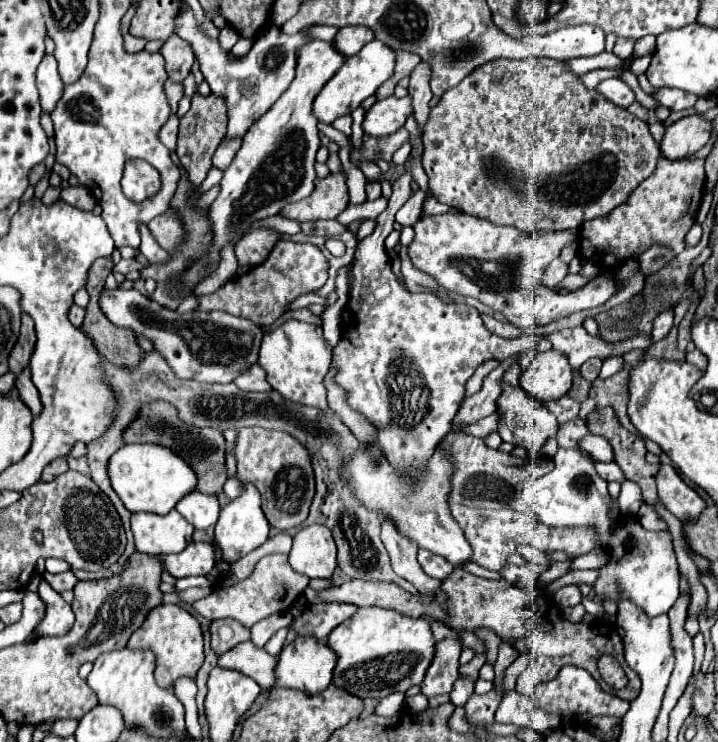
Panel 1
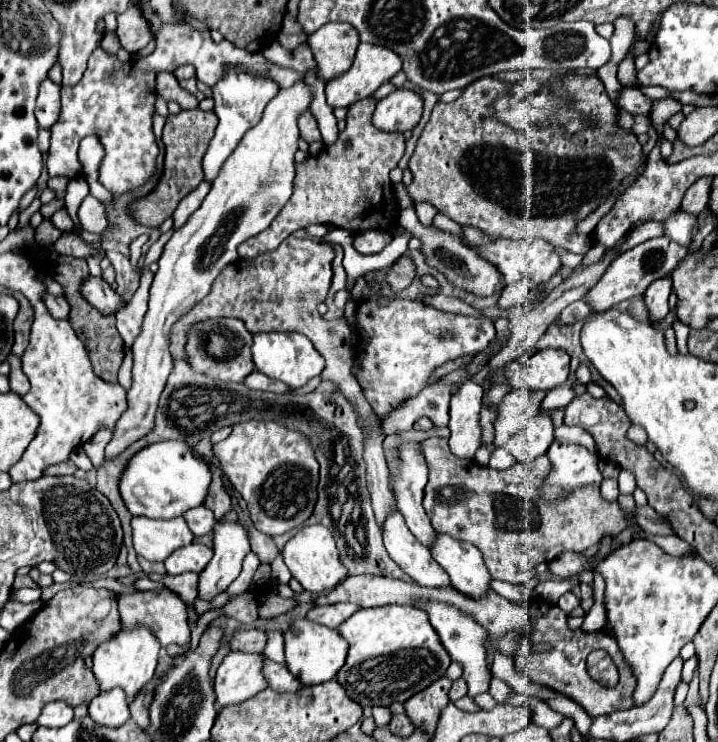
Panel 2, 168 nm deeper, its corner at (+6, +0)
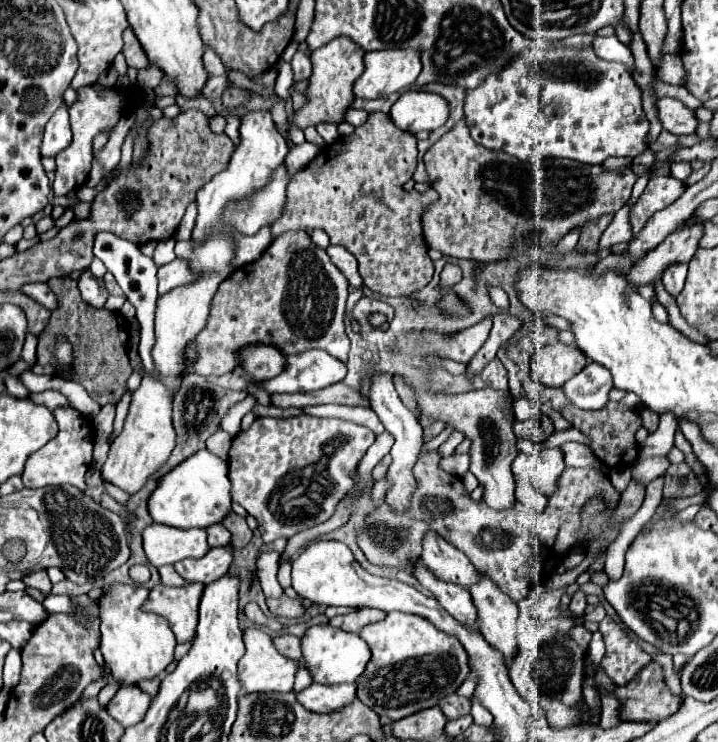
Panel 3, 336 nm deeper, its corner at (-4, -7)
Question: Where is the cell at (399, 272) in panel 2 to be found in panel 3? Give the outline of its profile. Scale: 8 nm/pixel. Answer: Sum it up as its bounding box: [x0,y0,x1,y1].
[273,113,435,297]

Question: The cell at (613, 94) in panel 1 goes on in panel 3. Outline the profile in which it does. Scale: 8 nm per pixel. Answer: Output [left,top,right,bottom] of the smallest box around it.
[659,97,699,135]

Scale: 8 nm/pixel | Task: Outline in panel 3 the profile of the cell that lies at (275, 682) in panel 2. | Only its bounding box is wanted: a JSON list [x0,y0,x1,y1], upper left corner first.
[295,683,357,713]

